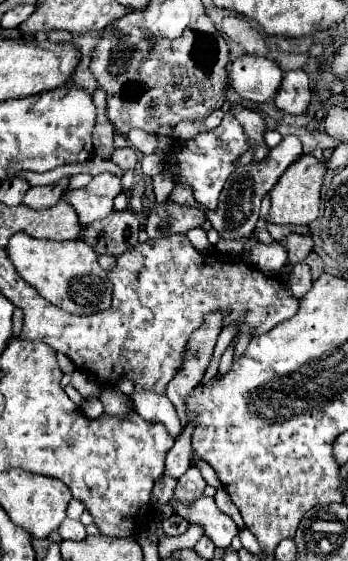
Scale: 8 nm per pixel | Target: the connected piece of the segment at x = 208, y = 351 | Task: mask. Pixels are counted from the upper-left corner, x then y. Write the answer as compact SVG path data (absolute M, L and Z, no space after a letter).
M213 313L205 319L203 327L195 331L193 337L189 339L185 363L181 371L175 375L175 379L167 385L167 397L175 405L183 429L188 424L187 393L191 393L191 389L195 389L195 385L199 385L199 381L203 379L203 373L211 361L219 333L221 333L221 313Z

